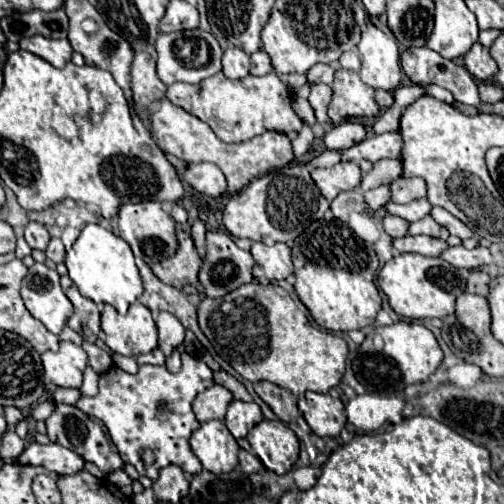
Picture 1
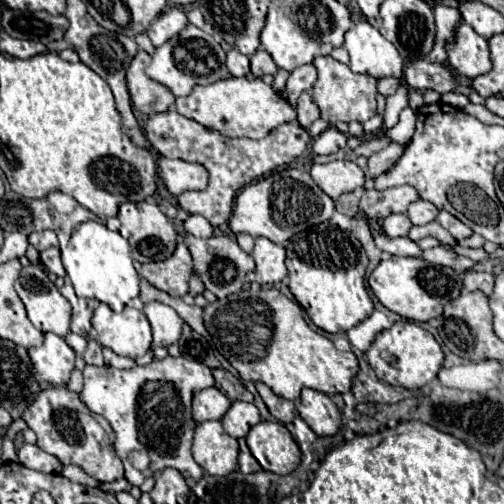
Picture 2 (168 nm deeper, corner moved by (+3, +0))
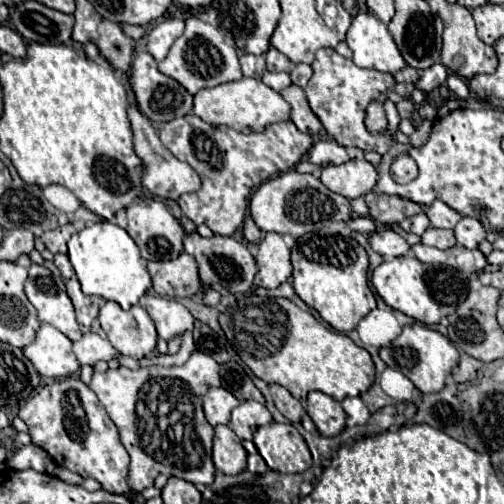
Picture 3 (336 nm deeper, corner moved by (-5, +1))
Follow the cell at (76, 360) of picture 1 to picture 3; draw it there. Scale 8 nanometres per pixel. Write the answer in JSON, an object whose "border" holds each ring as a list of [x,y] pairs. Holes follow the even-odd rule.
{"border":[[[40,325],[34,343],[24,347],[24,355],[42,377],[64,379],[80,369],[80,363],[72,351],[72,341],[62,331],[56,331],[56,327]]]}

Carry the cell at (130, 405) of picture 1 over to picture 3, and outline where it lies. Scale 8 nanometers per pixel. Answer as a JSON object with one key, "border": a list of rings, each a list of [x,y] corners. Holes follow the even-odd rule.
{"border":[[[200,351],[180,367],[152,365],[144,369],[108,369],[92,375],[90,389],[98,395],[110,419],[116,423],[122,443],[130,455],[128,483],[134,491],[152,487],[158,473],[186,479],[194,485],[214,481],[212,437],[214,429],[204,419],[200,399],[204,391],[220,385],[218,363]]]}

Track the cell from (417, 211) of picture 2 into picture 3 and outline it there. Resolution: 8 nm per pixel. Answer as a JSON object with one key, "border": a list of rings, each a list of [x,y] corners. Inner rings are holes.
{"border":[[[436,199],[430,207],[424,209],[428,219],[430,219],[430,225],[432,227],[442,227],[442,229],[454,229],[454,225],[462,219],[460,213],[452,211],[444,201]]]}

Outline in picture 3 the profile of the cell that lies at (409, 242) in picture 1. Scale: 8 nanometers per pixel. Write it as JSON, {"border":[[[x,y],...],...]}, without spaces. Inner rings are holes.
{"border":[[[378,229],[370,237],[370,245],[376,253],[380,253],[384,259],[386,257],[400,257],[400,255],[410,255],[412,247],[406,243],[402,235],[398,235],[392,229]]]}

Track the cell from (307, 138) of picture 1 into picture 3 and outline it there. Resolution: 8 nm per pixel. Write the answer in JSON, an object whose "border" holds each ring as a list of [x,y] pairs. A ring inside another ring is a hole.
{"border":[[[300,63],[300,65],[296,65],[296,67],[294,67],[294,71],[290,71],[290,75],[292,75],[292,83],[304,89],[304,87],[308,85],[310,77],[312,77],[312,67],[310,67],[310,65]]]}

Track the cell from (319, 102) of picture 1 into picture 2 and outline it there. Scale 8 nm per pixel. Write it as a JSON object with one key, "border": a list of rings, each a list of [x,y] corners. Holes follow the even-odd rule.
{"border":[[[302,92],[298,102],[296,102],[296,118],[298,118],[298,124],[302,128],[308,128],[314,120],[320,118],[320,110],[316,108],[316,104],[312,102],[308,92]]]}

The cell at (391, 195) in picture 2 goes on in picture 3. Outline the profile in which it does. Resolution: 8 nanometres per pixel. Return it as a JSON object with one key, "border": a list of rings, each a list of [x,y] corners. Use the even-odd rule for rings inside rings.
{"border":[[[370,191],[370,193],[366,193],[364,199],[370,209],[370,217],[380,225],[400,223],[400,219],[406,219],[406,217],[412,217],[412,215],[424,211],[424,207],[420,203],[414,203],[414,201],[398,197],[398,195]]]}

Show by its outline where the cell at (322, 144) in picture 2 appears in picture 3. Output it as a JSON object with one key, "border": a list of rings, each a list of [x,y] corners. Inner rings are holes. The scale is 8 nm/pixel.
{"border":[[[326,139],[326,141],[314,143],[308,161],[326,167],[326,165],[340,165],[340,163],[346,163],[348,159],[350,159],[350,157],[348,157],[348,153],[346,153],[346,147],[338,145],[338,143],[332,141],[332,139]]]}

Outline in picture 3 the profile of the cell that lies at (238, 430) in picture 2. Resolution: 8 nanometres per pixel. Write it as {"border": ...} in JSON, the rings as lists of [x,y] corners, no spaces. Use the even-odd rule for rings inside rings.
{"border":[[[252,399],[242,401],[234,411],[232,411],[232,421],[230,427],[240,439],[252,439],[254,431],[262,425],[268,425],[272,421],[270,411]]]}

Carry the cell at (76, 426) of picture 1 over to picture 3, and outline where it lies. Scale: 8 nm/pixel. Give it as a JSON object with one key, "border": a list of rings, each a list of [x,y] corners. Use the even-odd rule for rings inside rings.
{"border":[[[68,377],[46,385],[42,391],[29,397],[26,405],[20,407],[18,417],[26,421],[32,443],[50,453],[58,465],[82,475],[84,479],[92,477],[100,481],[102,489],[110,493],[124,495],[130,489],[126,481],[130,463],[128,451],[124,449],[118,429],[110,421],[104,407],[80,379]]]}

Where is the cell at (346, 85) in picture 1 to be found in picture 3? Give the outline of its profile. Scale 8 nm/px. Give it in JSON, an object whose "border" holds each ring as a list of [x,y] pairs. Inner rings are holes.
{"border":[[[320,49],[312,63],[314,75],[306,87],[306,95],[312,111],[322,121],[324,129],[344,147],[358,147],[364,151],[376,151],[384,155],[392,141],[376,141],[374,135],[366,129],[364,117],[368,105],[378,99],[388,89],[394,89],[394,77],[390,73],[380,73],[376,69],[360,69],[352,59],[338,55],[334,49]]]}

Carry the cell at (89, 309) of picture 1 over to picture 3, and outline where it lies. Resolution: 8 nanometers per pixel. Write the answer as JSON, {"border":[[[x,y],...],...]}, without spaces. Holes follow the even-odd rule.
{"border":[[[66,281],[66,291],[68,291],[68,297],[72,299],[74,307],[76,307],[76,317],[78,317],[78,323],[84,325],[86,329],[92,327],[92,321],[96,319],[96,311],[100,307],[100,297],[86,297],[82,291],[80,291],[80,283],[76,281]]]}

